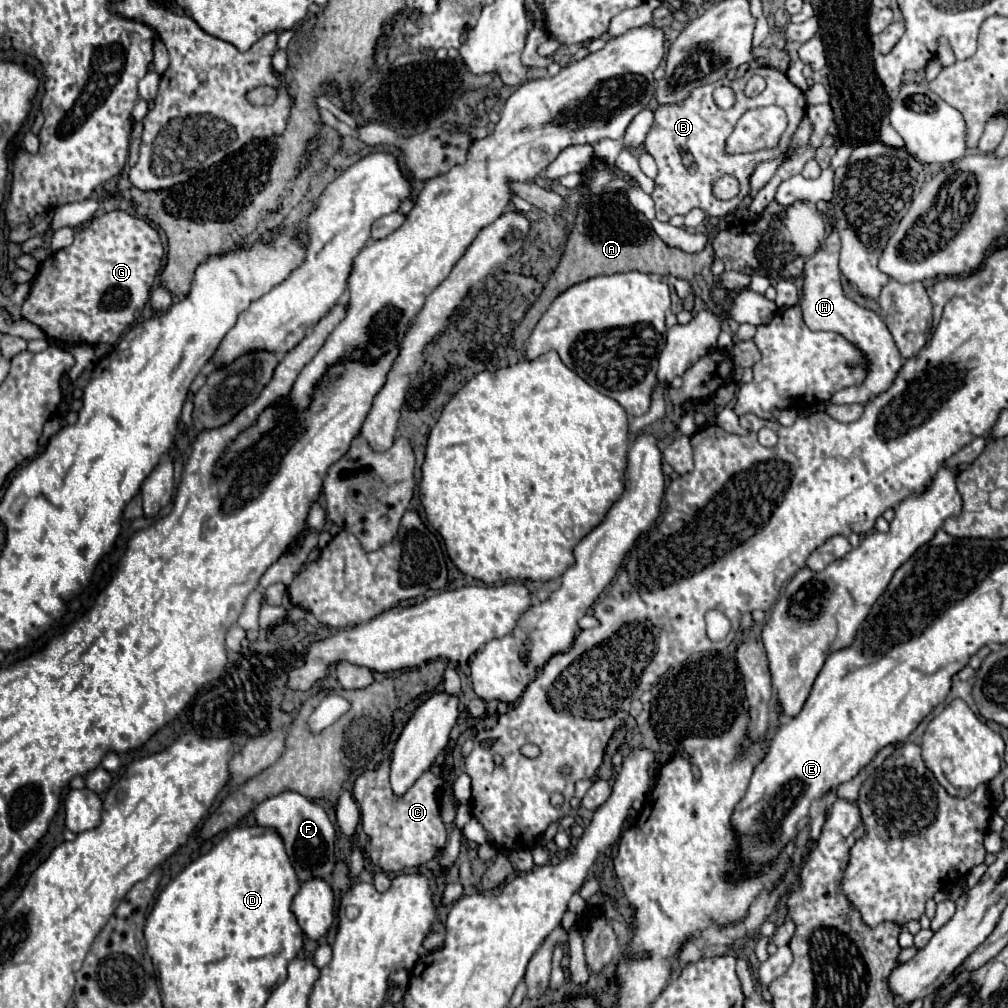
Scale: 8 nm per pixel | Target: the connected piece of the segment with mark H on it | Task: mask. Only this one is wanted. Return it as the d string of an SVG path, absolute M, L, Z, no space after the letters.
M828 208L828 220L830 220L832 232L826 238L826 242L816 250L816 254L812 254L806 262L804 294L798 304L802 306L804 322L808 324L810 330L828 330L828 332L842 334L848 342L852 342L852 346L860 348L860 352L864 352L864 356L868 356L868 376L866 376L864 384L856 384L852 388L842 390L838 396L832 396L830 400L818 404L816 410L826 410L828 404L854 404L854 402L866 404L872 396L878 396L880 392L886 392L890 388L900 366L904 364L904 358L900 356L900 352L892 340L892 334L888 332L888 328L880 320L880 316L868 308L858 306L854 300L848 300L844 296L842 284L840 284L840 268L838 268L840 236L838 236L838 226L836 226L832 208Z

